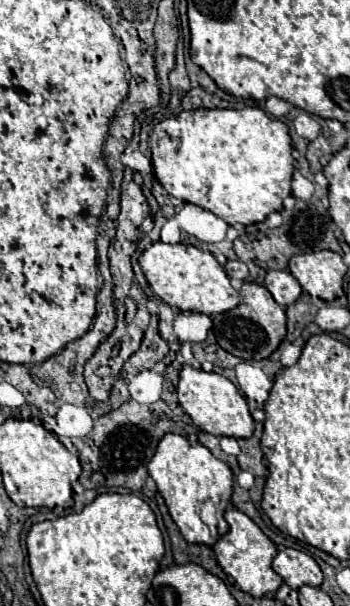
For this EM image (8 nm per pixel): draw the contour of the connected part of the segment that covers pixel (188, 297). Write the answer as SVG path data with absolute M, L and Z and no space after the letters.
M155 242L139 256L139 266L151 286L151 290L169 306L181 312L221 314L235 308L241 302L239 292L231 286L223 266L211 252L205 252L191 244L165 244Z

